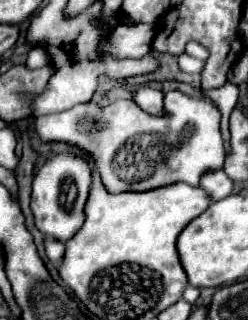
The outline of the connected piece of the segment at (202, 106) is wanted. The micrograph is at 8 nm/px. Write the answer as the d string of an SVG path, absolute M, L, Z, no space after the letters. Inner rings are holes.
M178 90L166 94L164 106L170 116L158 118L144 112L134 100L118 100L110 106L84 102L68 112L38 116L34 130L42 142L66 142L88 152L98 168L104 188L110 194L126 190L144 192L174 182L198 186L204 172L220 170L224 164L220 108L208 100L192 98ZM76 114L100 114L100 118L108 118L108 130L104 130L104 134L96 134L96 138L84 138L84 134L76 134Z

